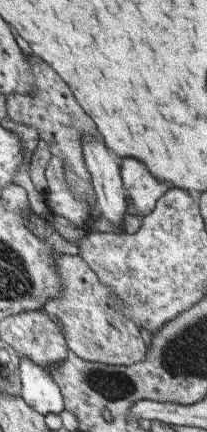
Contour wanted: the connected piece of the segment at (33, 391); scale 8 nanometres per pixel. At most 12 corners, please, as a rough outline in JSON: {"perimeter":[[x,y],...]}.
{"perimeter":[[22,356],[20,397],[40,415],[64,409],[58,385]]}

